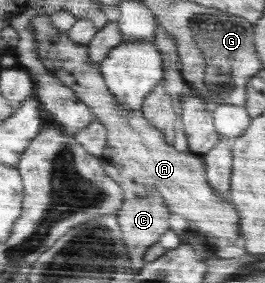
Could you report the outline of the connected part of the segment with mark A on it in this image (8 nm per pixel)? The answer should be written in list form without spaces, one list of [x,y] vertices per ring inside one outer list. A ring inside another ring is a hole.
[[[37,16],[32,20],[31,32],[37,40],[35,48],[47,73],[76,92],[92,109],[92,114],[108,129],[108,146],[99,157],[109,178],[113,178],[124,189],[125,199],[159,192],[173,219],[183,217],[187,220],[187,230],[215,239],[229,238],[229,242],[239,240],[237,212],[231,204],[213,196],[202,156],[176,150],[167,142],[160,129],[145,120],[140,110],[123,110],[123,106],[119,106],[115,102],[115,96],[109,92],[108,85],[101,77],[100,68],[91,66],[87,45],[69,40],[68,31],[59,32],[57,28],[53,28],[47,16]]]

